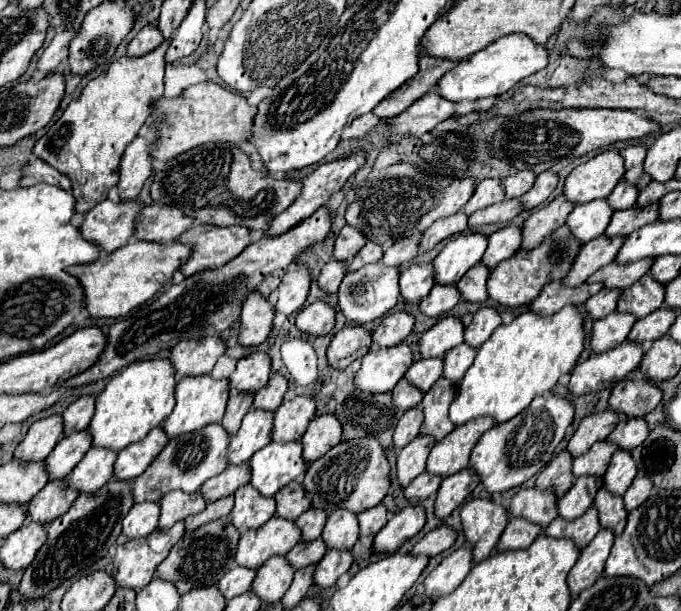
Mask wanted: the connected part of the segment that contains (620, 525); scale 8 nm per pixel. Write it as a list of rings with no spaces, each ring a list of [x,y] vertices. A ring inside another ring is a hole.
[[[599,488],[593,506],[601,512],[601,526],[615,528],[615,536],[619,536],[627,524],[627,510],[623,504],[623,496],[609,492],[607,488]]]

